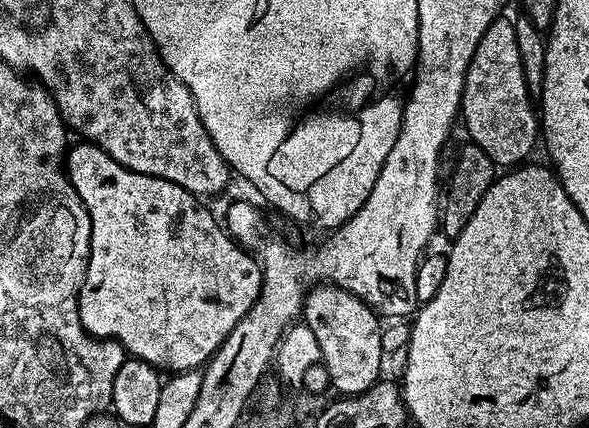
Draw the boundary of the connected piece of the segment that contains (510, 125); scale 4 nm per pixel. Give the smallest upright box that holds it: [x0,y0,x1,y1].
[461,16,541,168]

